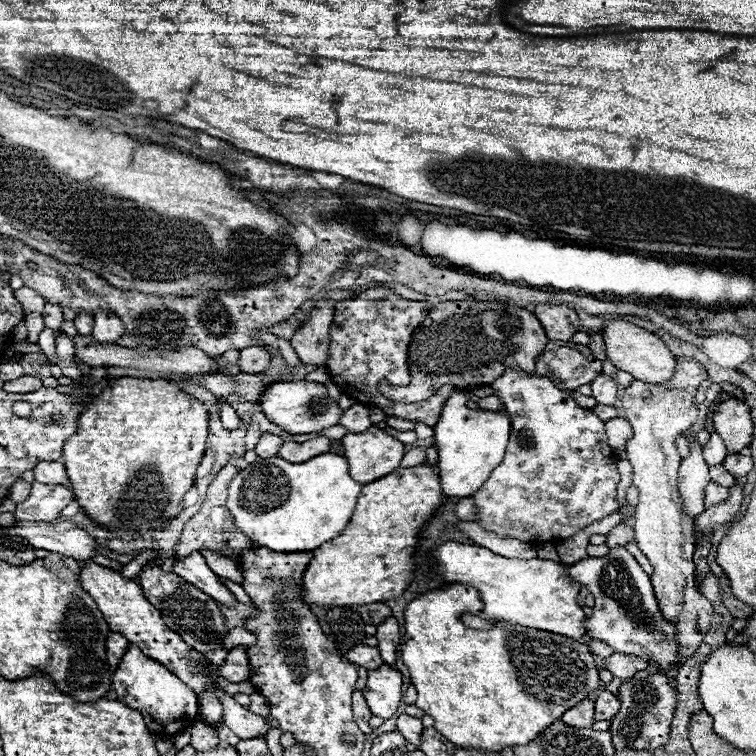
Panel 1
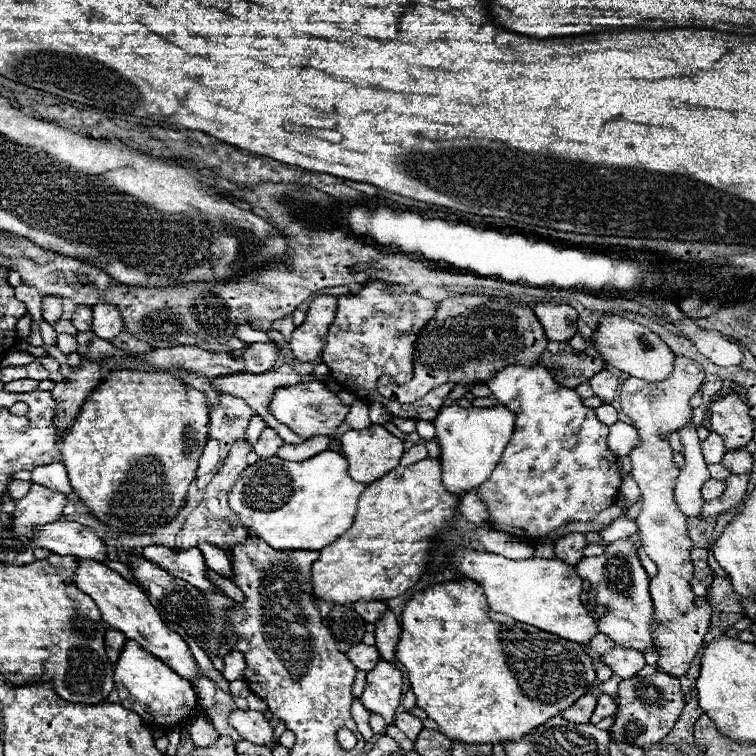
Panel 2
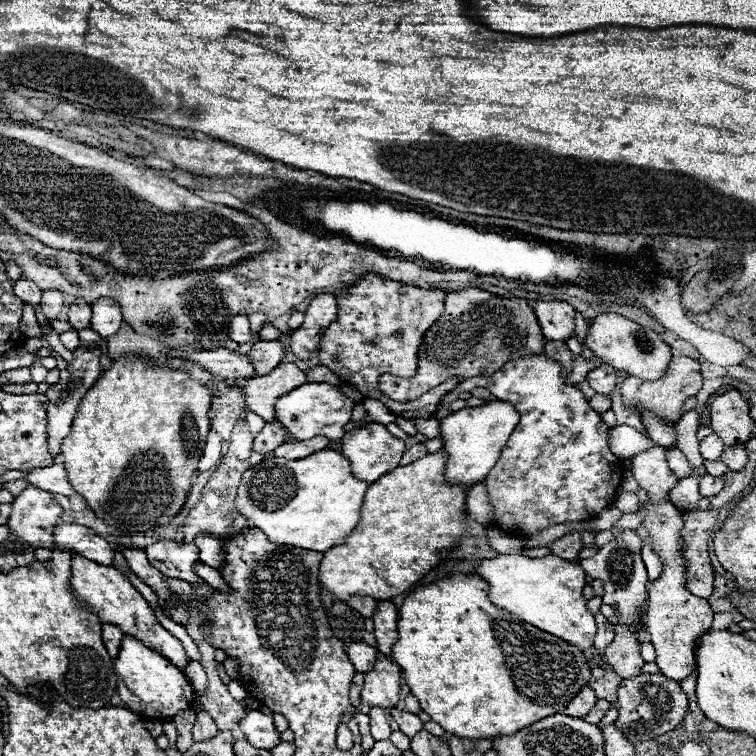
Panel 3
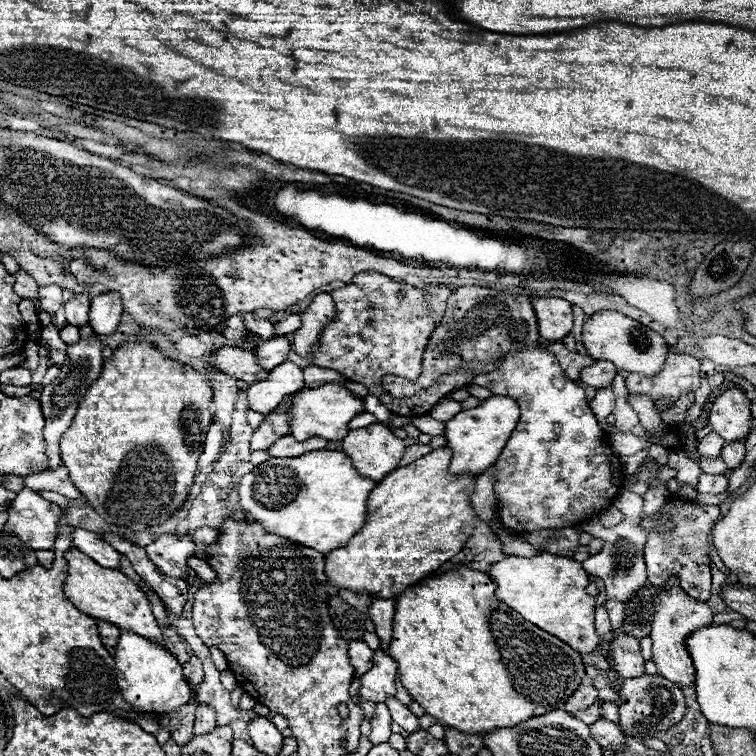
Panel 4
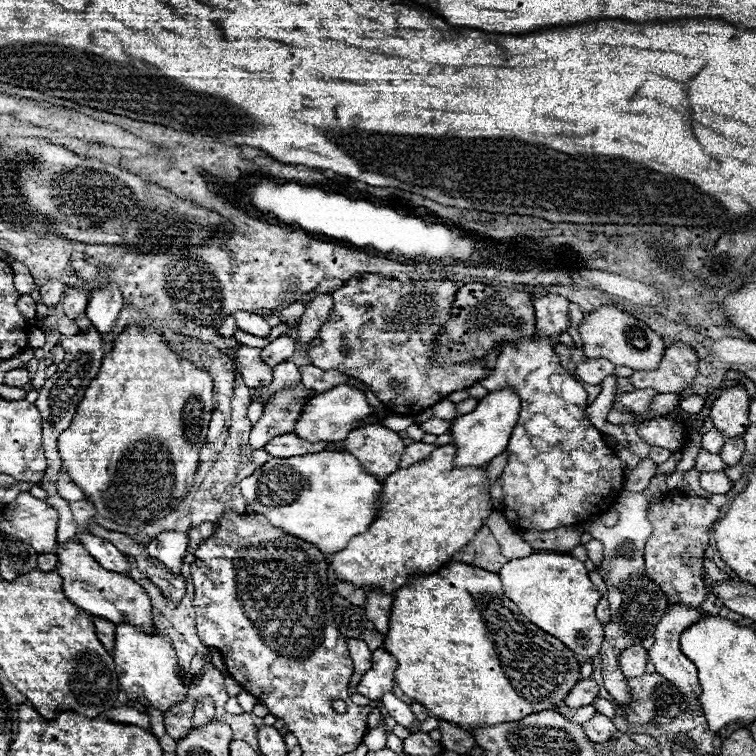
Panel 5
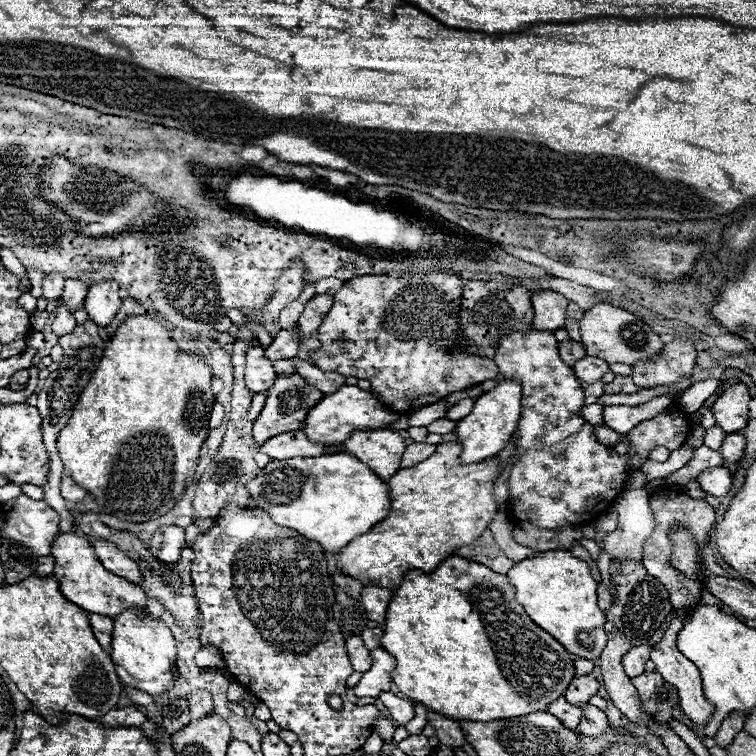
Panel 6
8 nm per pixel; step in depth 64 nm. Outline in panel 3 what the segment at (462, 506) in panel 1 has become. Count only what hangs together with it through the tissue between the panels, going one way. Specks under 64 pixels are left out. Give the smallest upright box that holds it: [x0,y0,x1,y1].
[466,482,492,526]

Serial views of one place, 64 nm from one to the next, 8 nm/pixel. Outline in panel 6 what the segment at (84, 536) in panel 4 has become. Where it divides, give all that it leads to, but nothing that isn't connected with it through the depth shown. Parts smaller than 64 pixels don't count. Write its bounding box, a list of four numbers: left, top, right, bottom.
[90,540,142,586]

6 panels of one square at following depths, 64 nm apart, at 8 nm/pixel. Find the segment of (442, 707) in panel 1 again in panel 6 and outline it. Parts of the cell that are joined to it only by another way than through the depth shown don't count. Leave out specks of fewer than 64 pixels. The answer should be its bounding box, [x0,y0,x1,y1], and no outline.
[380,556,576,722]

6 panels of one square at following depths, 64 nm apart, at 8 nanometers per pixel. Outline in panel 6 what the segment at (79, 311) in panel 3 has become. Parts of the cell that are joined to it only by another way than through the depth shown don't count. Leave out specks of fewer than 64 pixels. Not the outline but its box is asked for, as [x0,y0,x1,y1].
[62,280,88,312]

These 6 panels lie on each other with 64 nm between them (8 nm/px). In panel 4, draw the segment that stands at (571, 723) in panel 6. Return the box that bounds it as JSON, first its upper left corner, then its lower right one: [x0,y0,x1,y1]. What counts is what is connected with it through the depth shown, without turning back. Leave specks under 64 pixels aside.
[574,702,602,724]

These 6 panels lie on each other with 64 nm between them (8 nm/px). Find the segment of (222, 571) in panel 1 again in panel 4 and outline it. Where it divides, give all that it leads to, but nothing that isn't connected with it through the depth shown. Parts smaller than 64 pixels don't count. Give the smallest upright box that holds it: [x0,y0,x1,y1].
[192,528,218,560]

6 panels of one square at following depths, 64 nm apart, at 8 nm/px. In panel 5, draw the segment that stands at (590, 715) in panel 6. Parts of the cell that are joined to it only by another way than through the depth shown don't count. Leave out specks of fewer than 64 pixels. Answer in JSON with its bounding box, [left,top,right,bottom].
[584,714,616,744]

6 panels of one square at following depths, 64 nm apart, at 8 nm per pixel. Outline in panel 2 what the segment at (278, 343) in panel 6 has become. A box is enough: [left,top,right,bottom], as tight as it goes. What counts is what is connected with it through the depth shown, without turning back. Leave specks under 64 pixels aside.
[244,344,276,374]

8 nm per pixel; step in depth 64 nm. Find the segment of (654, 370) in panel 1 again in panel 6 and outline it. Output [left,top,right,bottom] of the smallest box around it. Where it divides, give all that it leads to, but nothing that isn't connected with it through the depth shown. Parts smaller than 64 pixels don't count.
[580,304,664,366]

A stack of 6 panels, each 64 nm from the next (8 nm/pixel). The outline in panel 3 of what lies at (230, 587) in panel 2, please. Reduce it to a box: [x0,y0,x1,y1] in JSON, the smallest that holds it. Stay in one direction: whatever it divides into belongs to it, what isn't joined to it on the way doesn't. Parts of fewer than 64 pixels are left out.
[196,562,234,592]

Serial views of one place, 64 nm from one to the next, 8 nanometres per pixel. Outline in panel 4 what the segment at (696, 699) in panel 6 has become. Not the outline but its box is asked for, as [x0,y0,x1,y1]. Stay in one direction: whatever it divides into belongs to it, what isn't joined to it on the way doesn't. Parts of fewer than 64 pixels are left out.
[650,576,712,684]

